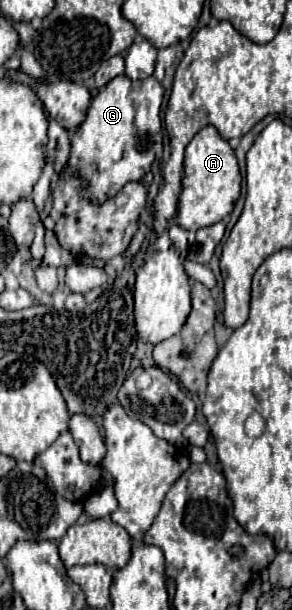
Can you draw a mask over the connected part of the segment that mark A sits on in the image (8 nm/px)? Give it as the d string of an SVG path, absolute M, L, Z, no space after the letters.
M212 125L204 127L186 145L182 191L178 195L178 211L174 223L188 231L198 231L202 227L222 221L226 215L232 213L234 203L240 197L240 181L242 177L232 147L218 135Z

